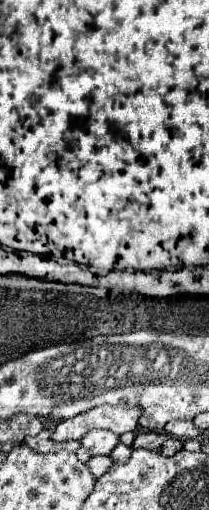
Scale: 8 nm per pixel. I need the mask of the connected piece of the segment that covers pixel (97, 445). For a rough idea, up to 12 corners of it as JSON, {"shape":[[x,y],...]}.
{"shape":[[93,429],[81,439],[89,455],[109,455],[119,437]]}

